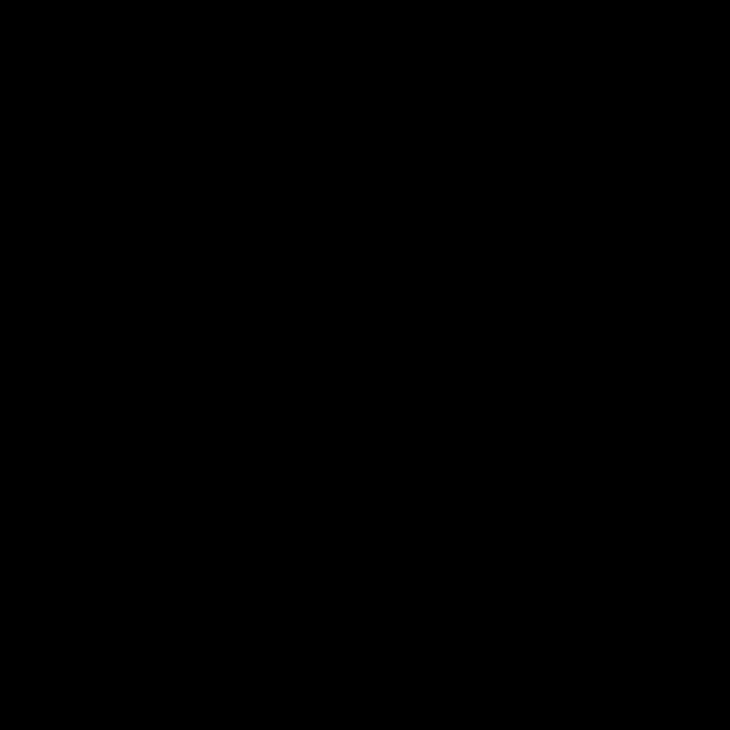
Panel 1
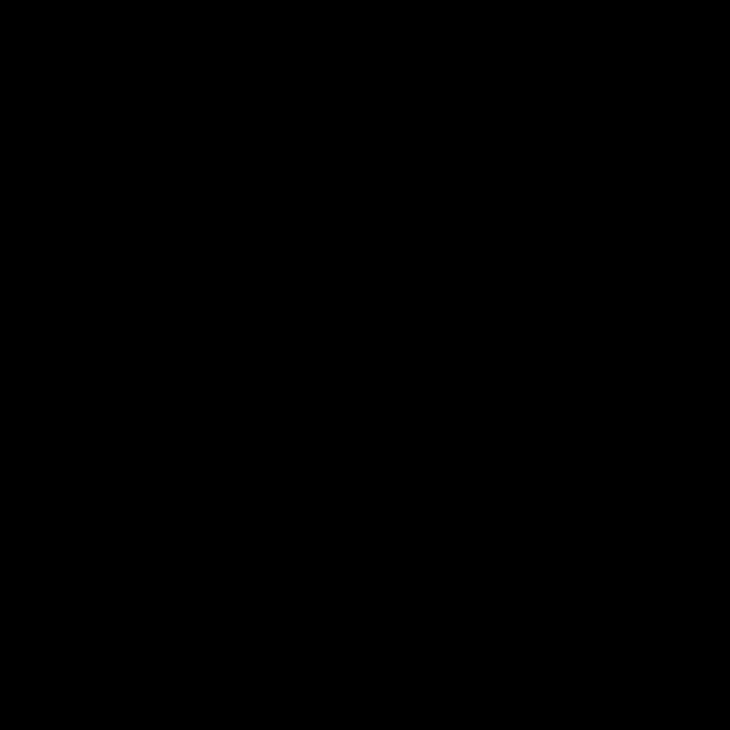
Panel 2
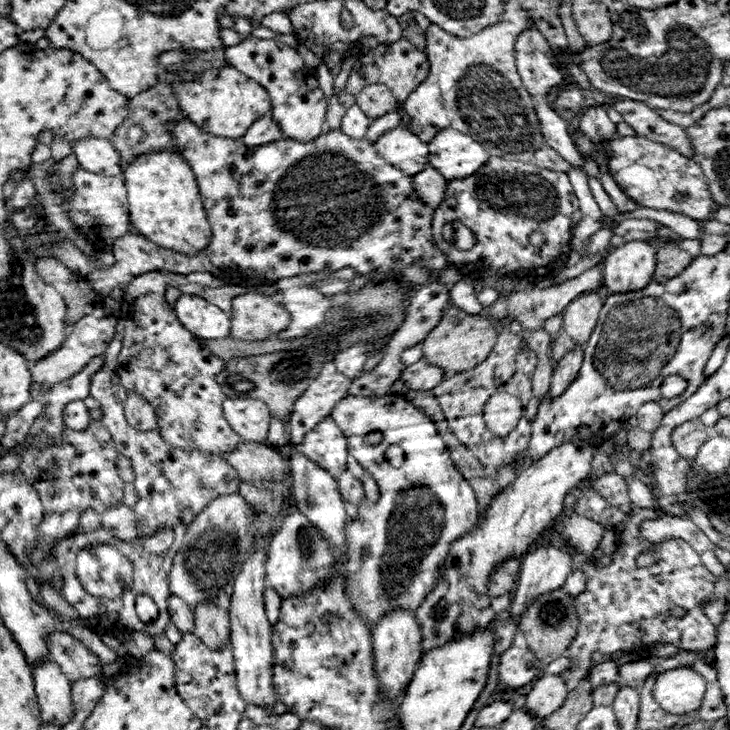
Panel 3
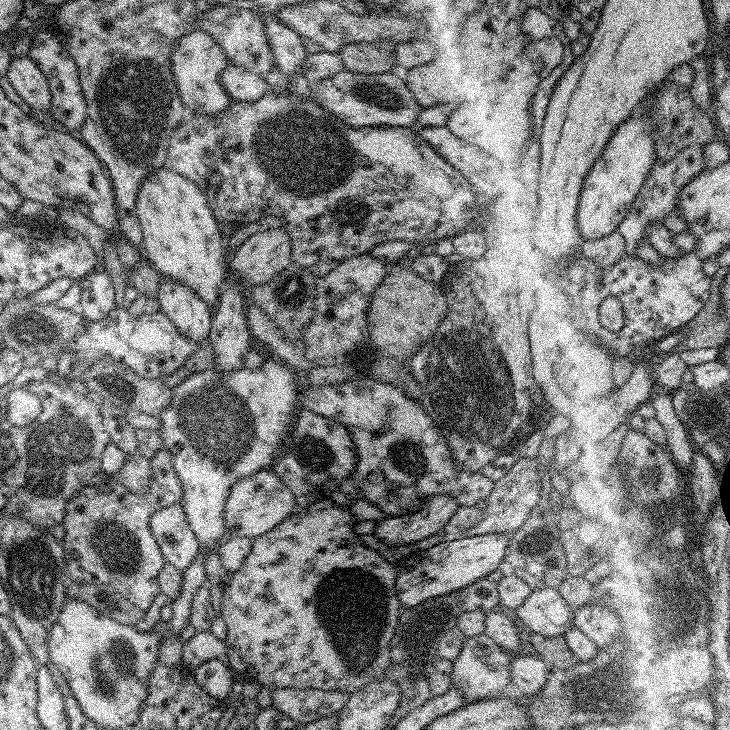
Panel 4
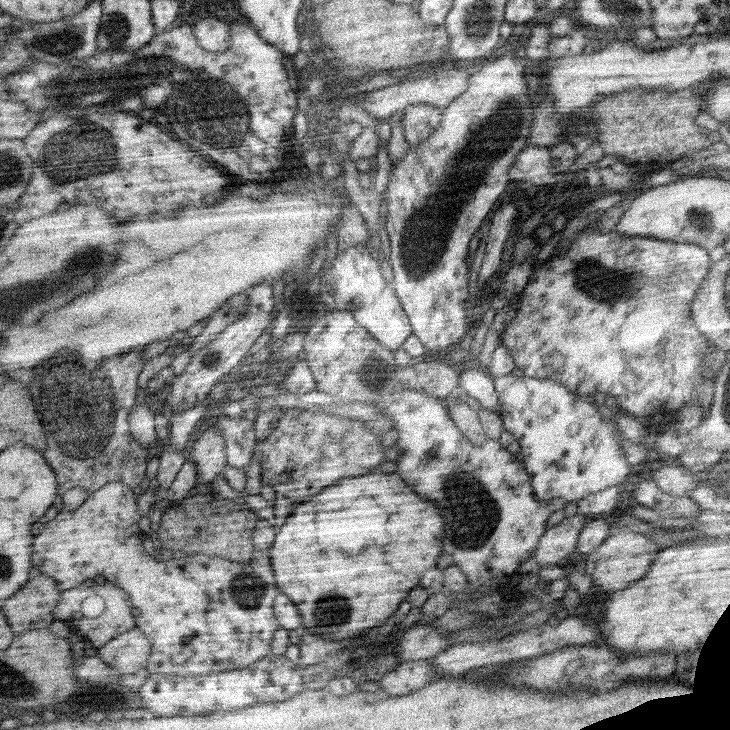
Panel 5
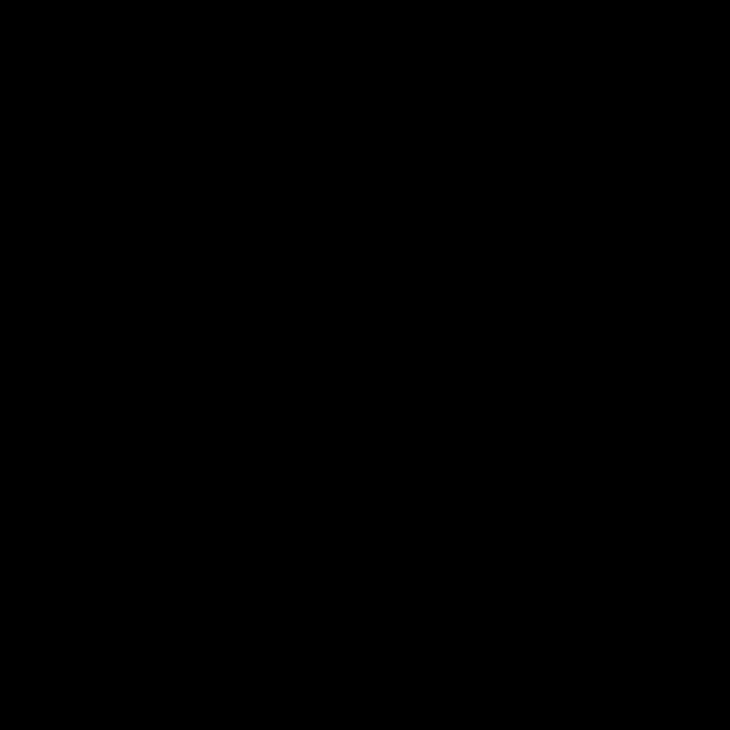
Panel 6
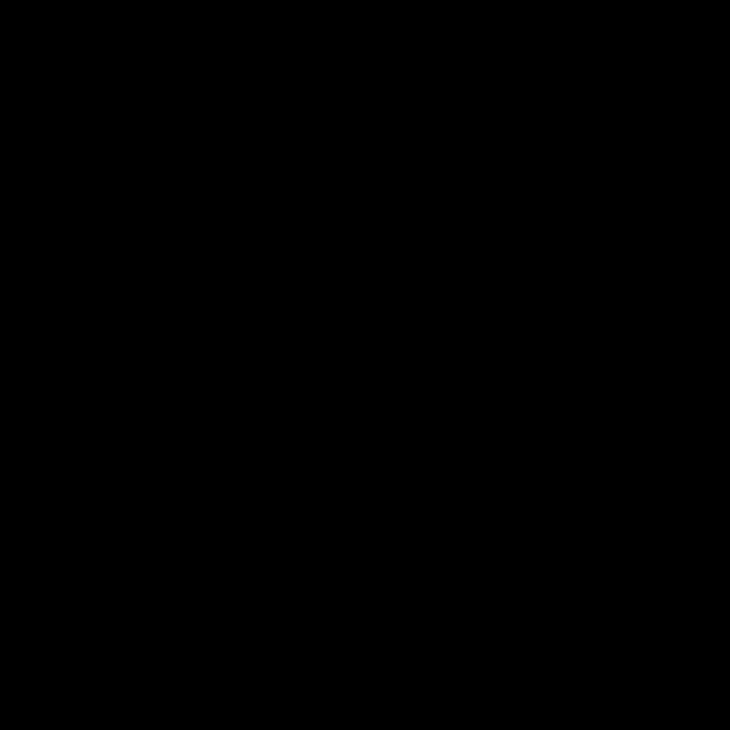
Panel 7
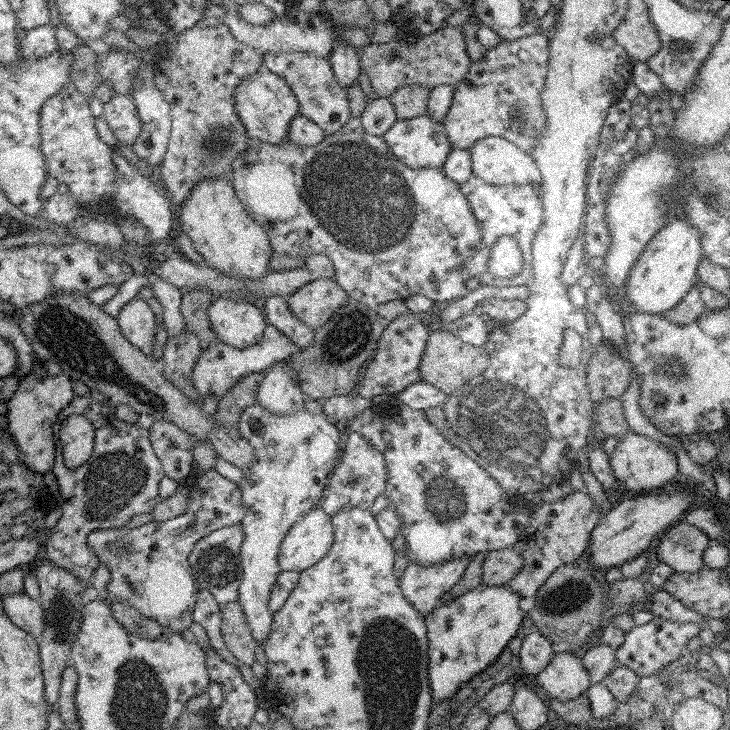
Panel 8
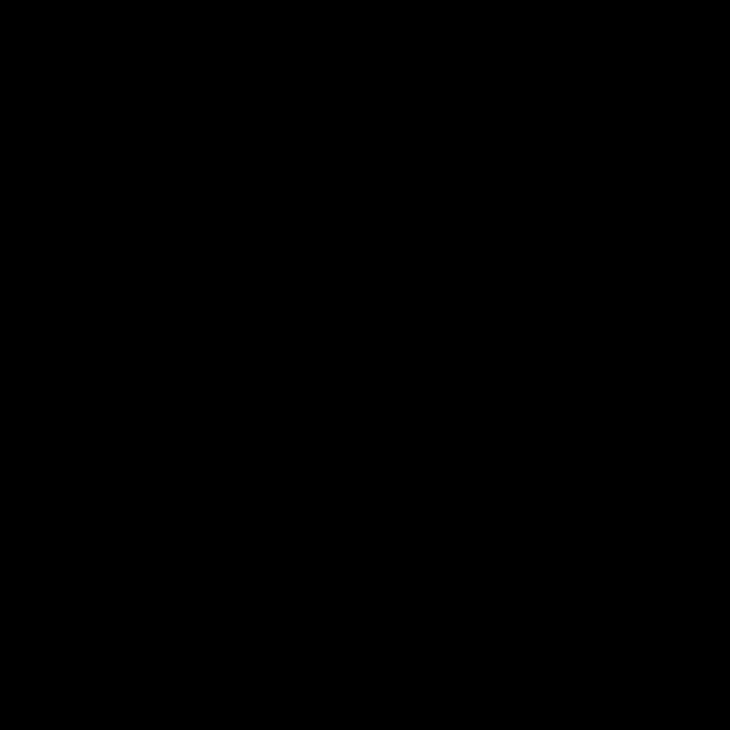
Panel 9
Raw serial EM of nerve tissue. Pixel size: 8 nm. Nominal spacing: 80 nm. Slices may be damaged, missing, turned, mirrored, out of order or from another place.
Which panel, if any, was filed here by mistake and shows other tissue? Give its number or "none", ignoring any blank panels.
5

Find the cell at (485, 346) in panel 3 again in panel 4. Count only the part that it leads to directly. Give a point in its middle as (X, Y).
(409, 309)

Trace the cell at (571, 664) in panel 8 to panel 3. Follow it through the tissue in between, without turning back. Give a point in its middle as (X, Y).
(547, 694)

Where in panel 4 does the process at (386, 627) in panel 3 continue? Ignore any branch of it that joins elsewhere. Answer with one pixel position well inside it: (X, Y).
(405, 531)

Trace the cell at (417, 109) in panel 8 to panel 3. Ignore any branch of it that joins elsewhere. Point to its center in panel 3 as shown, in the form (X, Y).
(378, 100)

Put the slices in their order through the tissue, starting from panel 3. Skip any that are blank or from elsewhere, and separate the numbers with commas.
3, 8, 4

